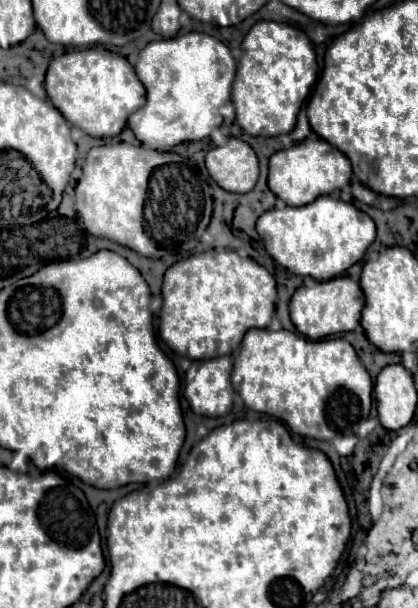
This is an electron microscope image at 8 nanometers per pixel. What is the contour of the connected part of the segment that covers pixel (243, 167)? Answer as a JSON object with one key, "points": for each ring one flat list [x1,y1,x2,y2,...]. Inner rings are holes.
{"points":[[228,138,224,146,206,154,206,168,212,180,228,192,250,192,258,180,258,158,250,144]]}

